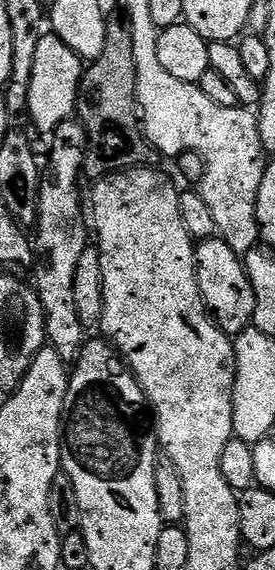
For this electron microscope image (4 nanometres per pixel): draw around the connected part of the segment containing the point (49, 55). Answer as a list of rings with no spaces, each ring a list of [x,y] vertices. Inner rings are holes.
[[[39,36],[36,43],[36,60],[32,67],[32,87],[28,87],[30,124],[45,135],[53,134],[60,123],[71,120],[78,107],[78,89],[82,86],[84,62],[59,37]]]

